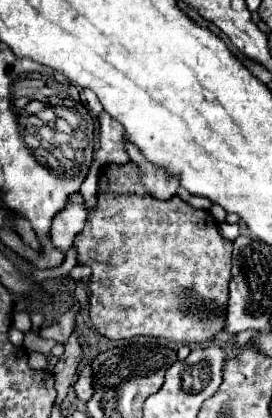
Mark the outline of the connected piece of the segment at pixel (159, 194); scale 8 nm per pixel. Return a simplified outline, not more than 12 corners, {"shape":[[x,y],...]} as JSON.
{"shape":[[134,144],[126,146],[140,180],[156,200],[176,194],[176,180],[148,164]]}

